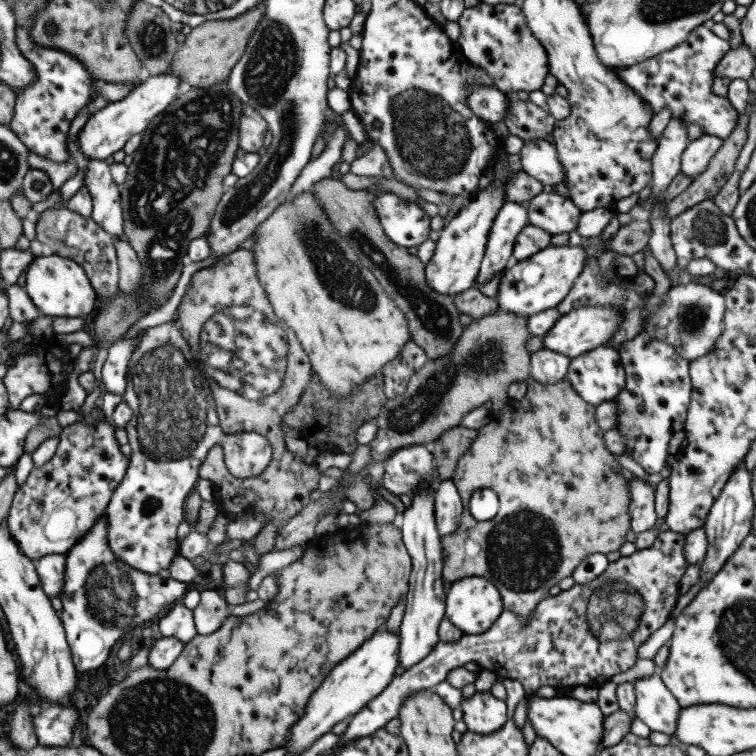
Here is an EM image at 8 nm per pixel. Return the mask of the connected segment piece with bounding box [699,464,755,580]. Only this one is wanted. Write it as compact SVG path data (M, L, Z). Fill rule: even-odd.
M741 464L724 485L722 493L714 502L705 520L703 529L708 539L708 550L701 563L699 580L712 580L714 575L726 564L734 551L751 533L755 503L751 492L751 473Z

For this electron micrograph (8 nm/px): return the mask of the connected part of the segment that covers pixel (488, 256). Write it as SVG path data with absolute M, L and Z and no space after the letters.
M508 202L494 219L476 284L489 281L513 262L513 248L518 234L529 223L525 204Z

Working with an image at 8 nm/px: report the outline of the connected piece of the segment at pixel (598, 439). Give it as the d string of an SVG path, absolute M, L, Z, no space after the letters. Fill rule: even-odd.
M530 377L527 380L528 391L522 402L514 402L514 406L507 404L500 412L492 412L489 425L482 426L477 430L478 436L473 445L460 457L455 474L451 477L457 486L459 496L462 498L463 512L458 528L448 536L441 537L443 554L443 580L456 582L466 577L482 577L491 582L503 598L503 608L513 612L519 617L529 617L534 607L551 591L557 588L563 578L568 578L574 569L590 554L608 554L616 552L628 540L627 536L631 530L629 505L630 485L629 482L618 473L619 457L608 451L604 443L604 431L598 428L594 411L596 407L582 400L570 386L570 381L562 379L555 384L542 384ZM480 488L490 488L496 492L499 499L499 510L496 516L489 521L476 520L468 512L468 504L473 493Z

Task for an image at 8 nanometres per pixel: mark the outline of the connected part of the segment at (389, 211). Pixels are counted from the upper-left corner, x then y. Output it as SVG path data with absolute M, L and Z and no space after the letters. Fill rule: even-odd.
M391 191L372 195L378 220L392 242L410 248L428 240L430 217L419 203L402 199Z

